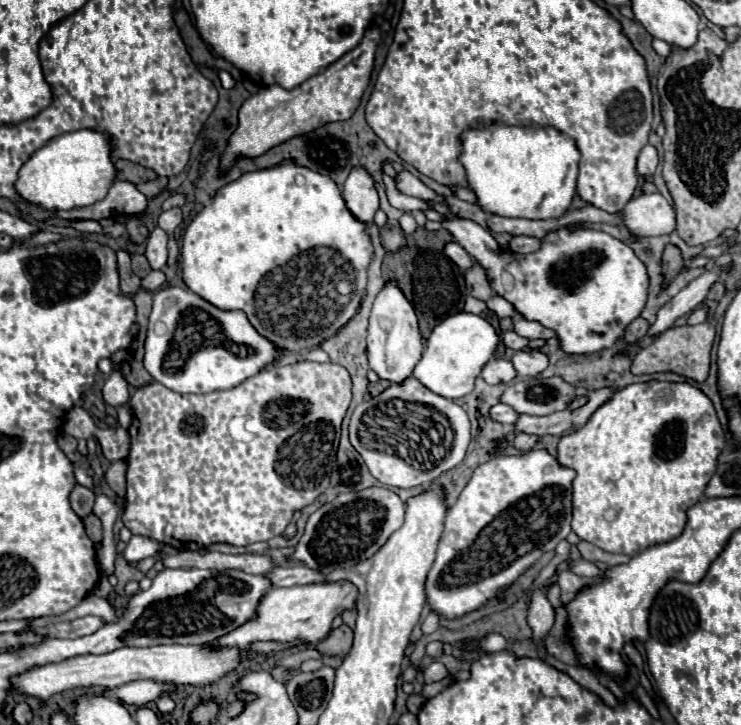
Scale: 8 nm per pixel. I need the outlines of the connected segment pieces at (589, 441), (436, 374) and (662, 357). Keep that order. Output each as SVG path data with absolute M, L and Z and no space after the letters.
M645 382L645 384L631 384L627 388L621 388L615 392L615 396L611 396L611 400L607 404L603 404L585 426L575 428L573 432L567 432L561 442L559 442L559 452L557 452L557 460L563 466L569 466L577 472L575 480L573 480L573 522L571 528L573 532L581 538L587 540L591 544L595 544L597 548L605 550L605 552L617 552L617 554L627 554L633 556L649 546L657 546L657 544L665 544L675 540L687 522L687 510L691 506L695 506L701 496L703 490L707 486L707 482L711 480L715 468L717 468L717 458L721 454L721 450L725 448L725 432L721 428L721 422L717 418L717 412L713 408L713 402L697 388L691 386L689 382L681 382L681 384L673 384L673 382Z
M459 312L455 316L449 316L441 324L435 326L431 336L427 338L427 346L423 350L421 360L413 368L413 376L423 382L425 388L431 392L447 398L457 400L469 392L473 392L473 384L485 362L493 356L497 348L499 336L493 330L493 326L483 320L481 316Z
M701 322L697 326L673 326L659 334L655 342L641 348L633 356L633 374L655 374L655 372L675 372L693 382L705 382L711 364L711 346L715 340L715 326L711 322Z

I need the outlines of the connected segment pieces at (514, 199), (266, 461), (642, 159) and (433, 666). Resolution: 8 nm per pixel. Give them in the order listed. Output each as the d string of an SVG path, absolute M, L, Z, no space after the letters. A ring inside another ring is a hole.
M503 124L467 130L463 134L463 156L459 156L467 170L469 188L477 194L477 202L485 212L527 220L555 220L567 212L575 196L579 158L581 154L575 148L575 142L555 128L519 128Z
M297 362L289 366L275 366L275 368L263 368L259 374L247 378L245 382L237 384L231 390L217 390L209 394L179 394L169 390L167 386L159 382L145 384L135 390L135 394L129 400L129 406L133 410L133 422L129 426L131 434L131 452L127 456L127 494L125 494L125 508L121 514L123 524L131 530L131 534L141 534L147 538L153 538L161 544L173 546L177 550L201 550L207 548L213 542L227 542L233 546L247 546L261 540L271 540L277 534L283 534L283 530L289 526L293 512L311 504L319 494L323 494L329 486L329 476L335 468L335 456L337 456L337 444L341 436L341 422L347 414L347 408L351 404L351 376L349 372L335 362ZM235 416L249 418L251 432L255 438L251 442L237 442L229 434L229 422Z
M647 144L647 146L639 152L639 158L637 158L637 172L639 172L643 178L649 178L649 176L655 174L657 164L659 164L657 150L655 150L651 144Z
M431 662L425 670L423 670L423 676L425 676L425 682L437 682L437 680L443 680L447 676L447 668L441 664L441 662Z

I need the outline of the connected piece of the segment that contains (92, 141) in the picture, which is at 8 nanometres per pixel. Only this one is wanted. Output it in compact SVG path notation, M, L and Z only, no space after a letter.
M83 128L55 136L37 152L33 152L31 158L21 166L19 178L15 182L15 192L27 204L45 212L91 206L103 200L113 182L117 180L115 160L111 156L113 156L113 146L111 146L111 134L107 132L95 128Z

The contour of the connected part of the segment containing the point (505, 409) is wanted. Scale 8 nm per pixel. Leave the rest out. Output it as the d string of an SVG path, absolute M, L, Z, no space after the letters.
M497 404L495 408L491 408L491 418L497 420L497 422L507 422L507 424L515 424L519 420L519 412L513 410L511 406L507 404Z

